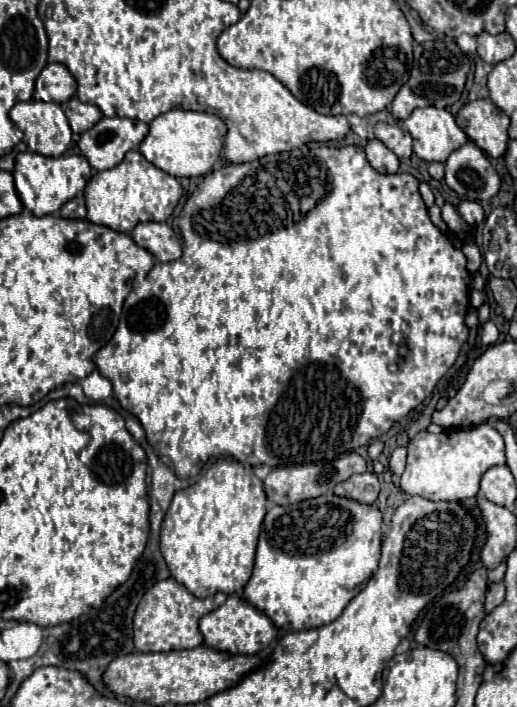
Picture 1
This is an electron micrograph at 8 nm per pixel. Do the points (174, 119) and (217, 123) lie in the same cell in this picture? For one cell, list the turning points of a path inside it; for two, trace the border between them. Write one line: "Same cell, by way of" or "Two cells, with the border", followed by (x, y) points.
Same cell, by way of (196, 118)

